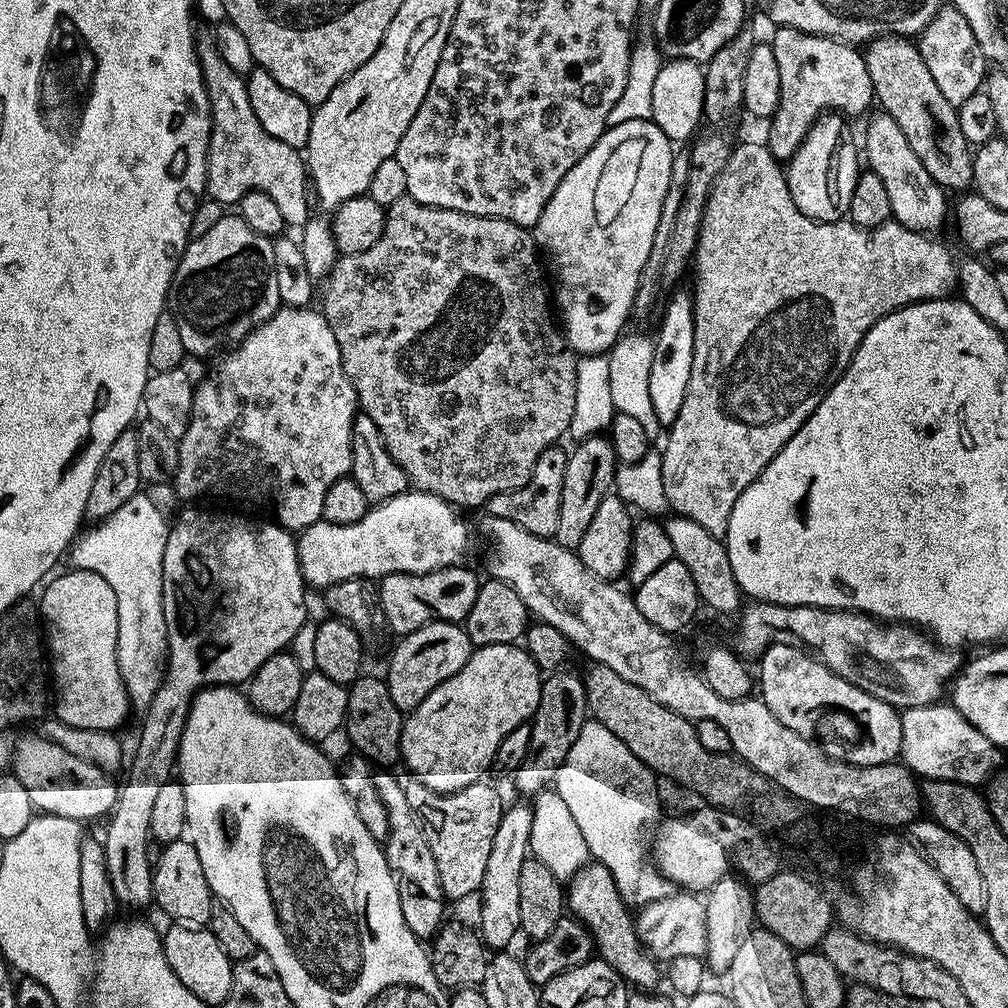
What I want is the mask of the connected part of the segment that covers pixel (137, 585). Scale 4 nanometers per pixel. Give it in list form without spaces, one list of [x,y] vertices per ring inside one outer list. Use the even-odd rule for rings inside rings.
[[[144,494],[122,502],[114,514],[99,521],[89,536],[81,535],[70,549],[72,568],[94,570],[106,578],[118,598],[118,670],[133,709],[150,706],[162,679],[162,661],[168,650],[162,606],[162,562],[166,554],[169,521],[164,520]],[[84,536],[84,537],[83,537]]]

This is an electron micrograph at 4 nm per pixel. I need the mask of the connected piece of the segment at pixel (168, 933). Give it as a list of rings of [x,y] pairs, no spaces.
[[[183,922],[173,923],[172,928],[163,929],[162,939],[166,962],[174,970],[176,980],[190,990],[190,994],[202,998],[209,1006],[219,1006],[232,989],[233,960],[218,946],[218,938],[204,926],[189,926]]]

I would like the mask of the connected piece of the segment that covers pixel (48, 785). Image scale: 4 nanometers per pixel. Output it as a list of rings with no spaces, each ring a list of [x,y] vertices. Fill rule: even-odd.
[[[43,734],[24,736],[20,741],[15,741],[10,768],[18,782],[26,786],[26,794],[30,794],[33,809],[49,816],[87,822],[99,816],[107,817],[116,806],[118,788],[115,783],[112,785],[111,775],[90,762],[74,758],[74,754]]]

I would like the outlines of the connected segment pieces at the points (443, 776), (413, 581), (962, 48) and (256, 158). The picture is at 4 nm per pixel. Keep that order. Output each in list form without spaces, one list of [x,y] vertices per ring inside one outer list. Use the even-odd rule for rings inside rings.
[[[519,643],[477,647],[466,666],[458,670],[458,674],[446,678],[446,682],[430,690],[430,694],[426,694],[421,704],[405,715],[400,739],[403,767],[408,767],[415,779],[421,780],[427,788],[435,792],[457,792],[477,783],[483,777],[480,775],[496,764],[502,738],[506,738],[506,734],[510,734],[514,726],[527,724],[536,715],[541,683],[541,668]]]
[[[468,566],[439,568],[433,572],[395,572],[379,581],[380,601],[389,629],[397,637],[410,634],[432,620],[463,622],[478,598],[482,583]]]
[[[940,7],[936,11],[936,17],[920,33],[918,47],[922,62],[926,62],[926,67],[934,77],[938,90],[942,90],[946,102],[957,106],[965,104],[985,87],[990,71],[989,61],[985,60],[982,54],[982,46],[978,46],[978,38],[974,38],[974,30],[970,30],[970,22],[962,18],[957,8]]]
[[[197,31],[196,57],[202,70],[206,94],[212,111],[212,133],[208,143],[208,165],[206,166],[206,196],[225,206],[239,205],[247,192],[265,192],[282,210],[285,225],[303,226],[308,223],[308,200],[310,204],[310,177],[306,171],[306,160],[297,149],[270,138],[262,130],[262,122],[250,106],[248,81],[241,73],[226,66],[222,54],[218,54],[215,39]]]

